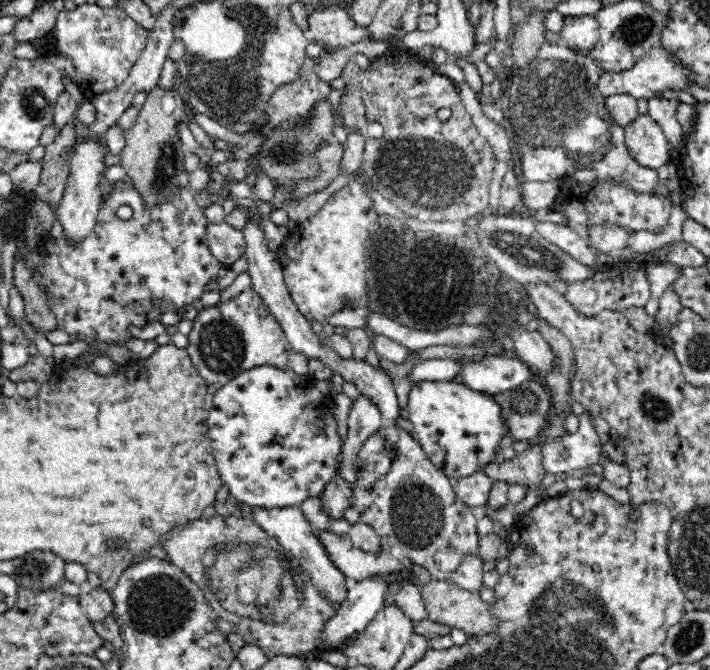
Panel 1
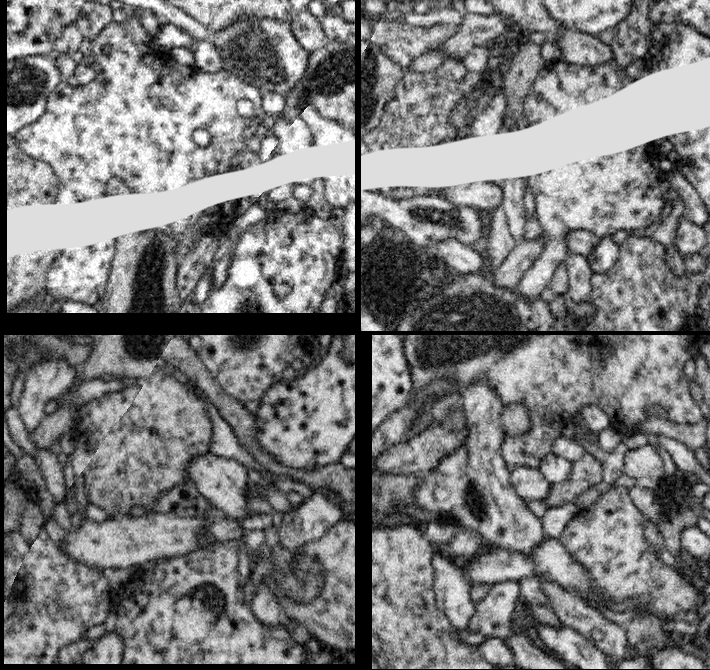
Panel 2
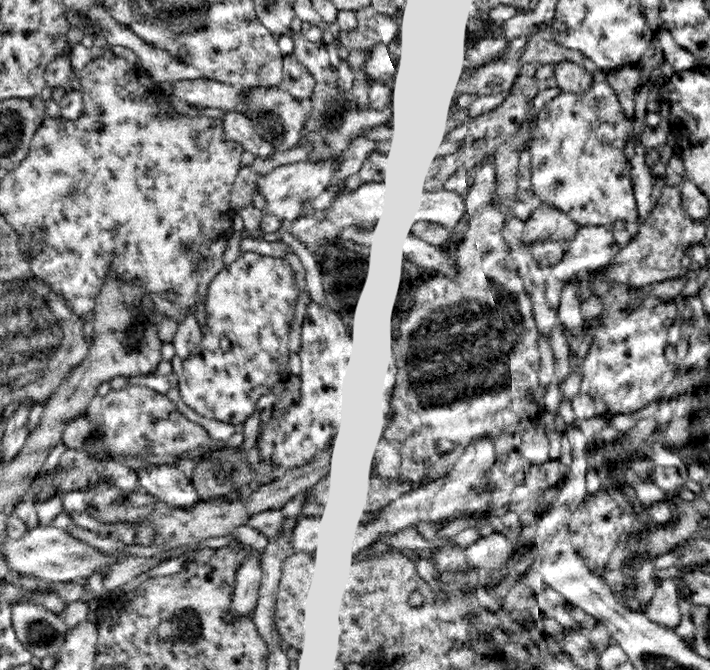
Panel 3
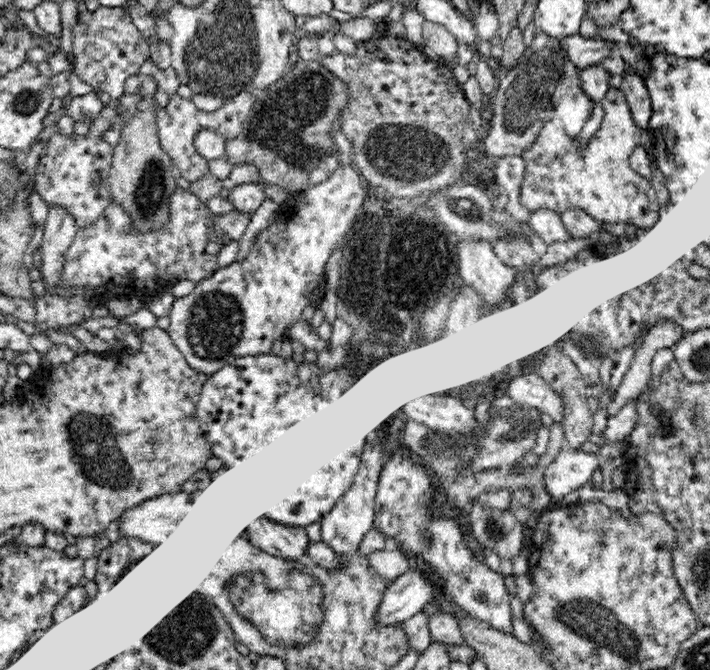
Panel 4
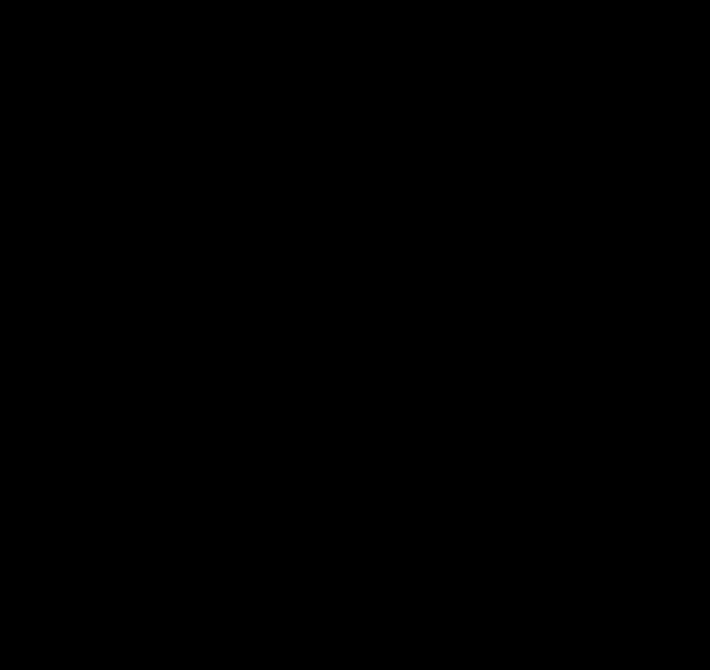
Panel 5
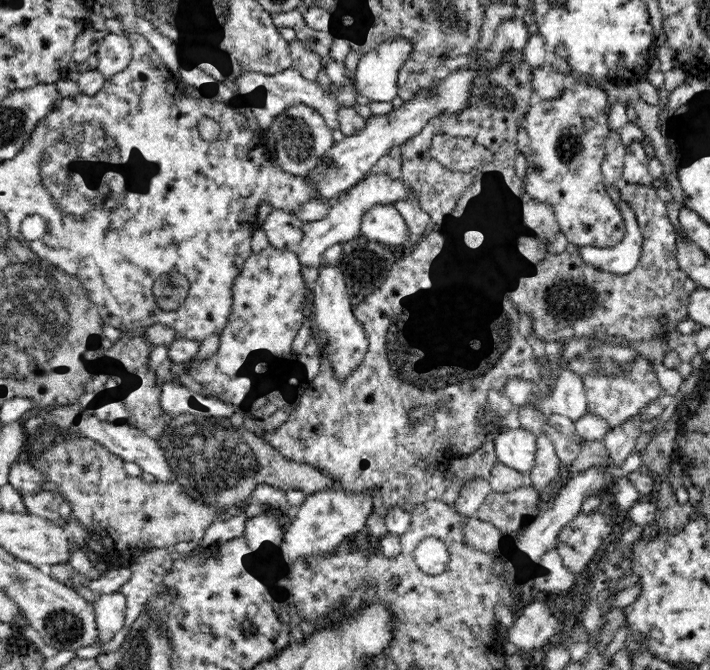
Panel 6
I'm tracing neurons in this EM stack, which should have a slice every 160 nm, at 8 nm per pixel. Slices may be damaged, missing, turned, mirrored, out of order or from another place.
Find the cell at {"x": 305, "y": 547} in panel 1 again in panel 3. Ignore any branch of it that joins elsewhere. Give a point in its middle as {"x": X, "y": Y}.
{"x": 167, "y": 483}

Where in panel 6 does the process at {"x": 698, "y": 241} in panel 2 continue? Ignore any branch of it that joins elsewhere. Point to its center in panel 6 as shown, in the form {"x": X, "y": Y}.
{"x": 566, "y": 299}

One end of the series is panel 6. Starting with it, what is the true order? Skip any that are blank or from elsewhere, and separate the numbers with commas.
6, 3, 2, 4, 1

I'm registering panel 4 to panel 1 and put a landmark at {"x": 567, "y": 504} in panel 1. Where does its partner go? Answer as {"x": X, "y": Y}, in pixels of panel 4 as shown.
{"x": 578, "y": 520}

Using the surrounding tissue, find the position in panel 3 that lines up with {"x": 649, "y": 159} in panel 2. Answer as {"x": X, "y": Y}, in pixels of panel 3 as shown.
{"x": 639, "y": 140}

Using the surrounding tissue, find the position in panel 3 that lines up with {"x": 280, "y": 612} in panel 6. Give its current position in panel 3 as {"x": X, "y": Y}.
{"x": 269, "y": 624}

